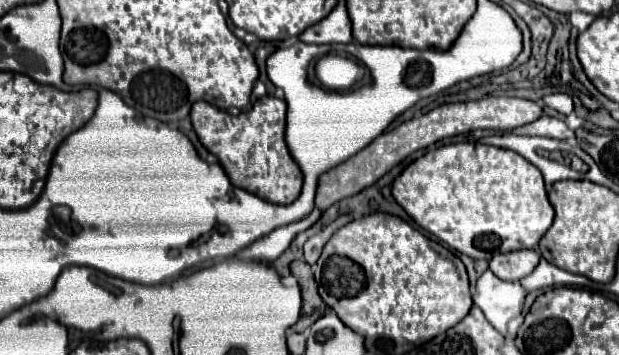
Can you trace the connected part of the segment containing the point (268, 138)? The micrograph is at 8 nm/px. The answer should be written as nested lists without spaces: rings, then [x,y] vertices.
[[[263,96],[251,106],[251,110],[239,112],[237,116],[221,112],[211,104],[197,102],[191,110],[191,122],[203,146],[219,158],[229,180],[237,188],[243,188],[271,204],[291,204],[301,194],[303,172],[291,158],[285,142],[285,114],[285,100]]]

